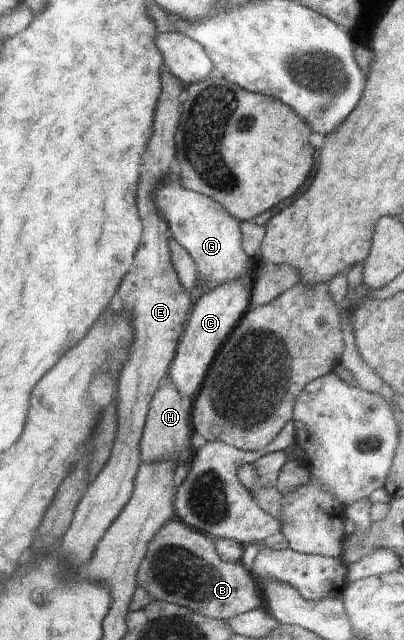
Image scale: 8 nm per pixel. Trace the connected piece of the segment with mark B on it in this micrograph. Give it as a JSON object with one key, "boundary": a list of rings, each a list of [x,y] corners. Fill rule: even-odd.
{"boundary":[[[169,519],[150,540],[147,554],[137,569],[136,584],[142,586],[153,599],[175,603],[220,621],[226,621],[232,616],[264,606],[261,588],[252,572],[249,572],[241,562],[222,561],[216,553],[214,541],[215,538],[188,527],[180,520]]]}

